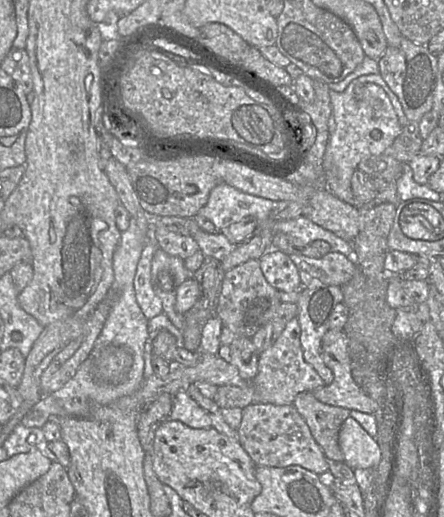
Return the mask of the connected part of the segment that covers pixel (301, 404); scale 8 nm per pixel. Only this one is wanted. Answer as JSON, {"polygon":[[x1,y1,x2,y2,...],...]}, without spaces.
{"polygon":[[311,391,297,394,293,405,306,421,325,457,344,462,338,436,341,425,346,418,350,417,350,410,322,403]]}

